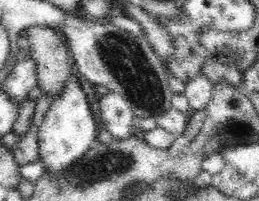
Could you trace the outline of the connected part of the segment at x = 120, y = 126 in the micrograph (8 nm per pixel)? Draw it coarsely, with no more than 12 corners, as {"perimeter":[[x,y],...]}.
{"perimeter":[[119,93],[99,100],[102,125],[114,140],[136,133],[135,114]]}

